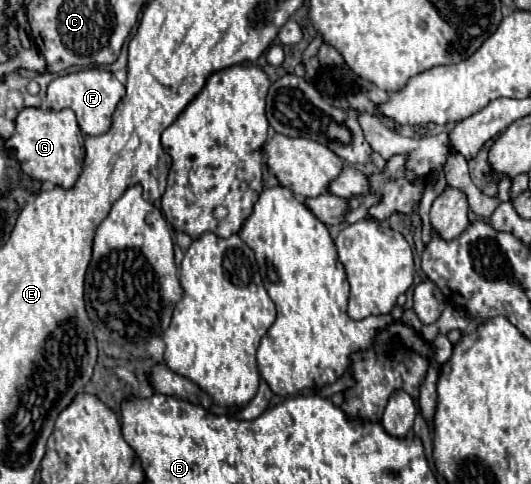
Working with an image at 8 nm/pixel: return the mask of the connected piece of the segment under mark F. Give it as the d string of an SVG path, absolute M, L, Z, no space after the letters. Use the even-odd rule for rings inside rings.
M105 66L99 67L103 69L86 69L86 71L78 71L70 73L70 75L60 75L48 85L48 93L46 93L48 107L50 109L70 107L76 113L78 125L86 135L100 135L100 133L108 131L112 113L114 113L118 101L126 93L124 86L127 81L127 67L114 72L104 71ZM118 71L124 71L124 81L116 75Z

